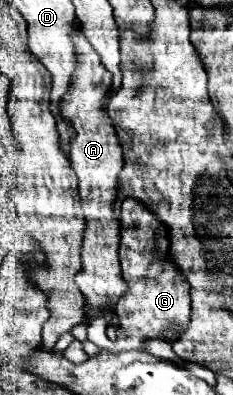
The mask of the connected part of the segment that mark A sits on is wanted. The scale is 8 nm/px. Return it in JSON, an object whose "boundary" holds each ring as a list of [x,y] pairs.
{"boundary":[[[75,33],[77,69],[71,81],[69,93],[63,97],[63,117],[67,117],[77,135],[71,141],[71,167],[79,179],[78,190],[83,197],[93,197],[93,193],[107,193],[107,201],[117,199],[119,173],[123,169],[123,153],[115,135],[115,127],[105,111],[105,95],[111,87],[111,73],[103,69],[99,55],[87,43],[83,33]]]}

